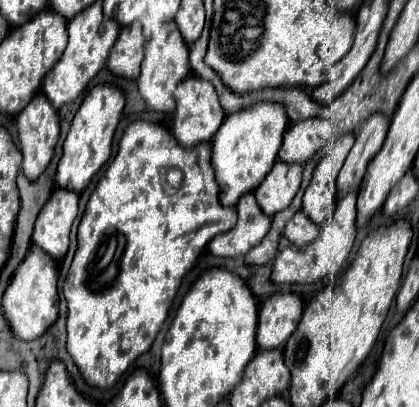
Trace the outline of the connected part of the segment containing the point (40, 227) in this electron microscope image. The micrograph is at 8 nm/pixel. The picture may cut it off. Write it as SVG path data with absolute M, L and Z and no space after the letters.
M54 189L46 205L42 207L32 243L44 249L50 257L62 259L70 245L70 227L78 211L78 193L70 189Z

